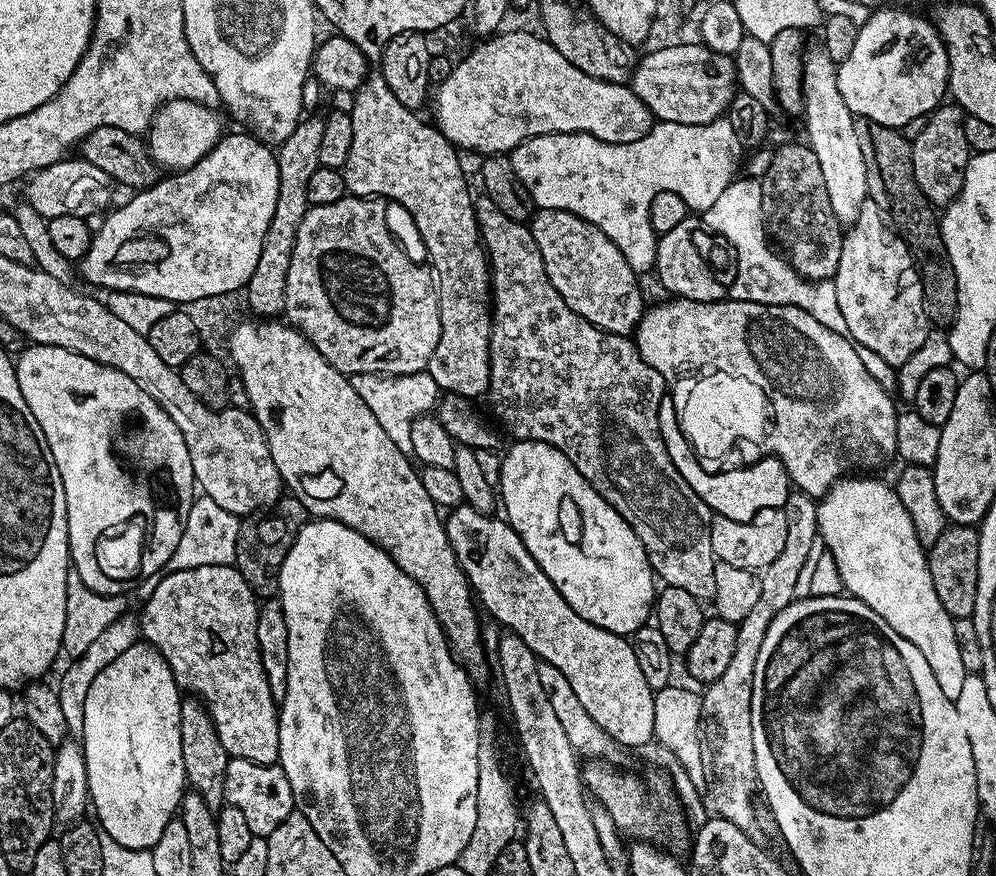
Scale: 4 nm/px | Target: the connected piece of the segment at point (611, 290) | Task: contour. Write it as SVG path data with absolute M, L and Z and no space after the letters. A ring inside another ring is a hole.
M539 209L533 215L530 227L542 253L546 274L554 290L562 294L566 306L604 332L613 332L616 336L635 333L637 324L644 317L646 303L636 281L639 280L637 272L630 262L626 262L615 242L606 238L598 226L566 210Z

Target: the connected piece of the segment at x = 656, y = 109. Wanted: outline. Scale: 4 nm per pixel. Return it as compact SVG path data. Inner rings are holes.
M672 42L669 48L660 48L649 56L639 57L636 69L630 81L630 87L642 102L652 111L657 121L668 126L710 126L715 120L721 119L729 111L731 102L738 93L738 77L736 62L732 56L715 52L700 45L680 45Z

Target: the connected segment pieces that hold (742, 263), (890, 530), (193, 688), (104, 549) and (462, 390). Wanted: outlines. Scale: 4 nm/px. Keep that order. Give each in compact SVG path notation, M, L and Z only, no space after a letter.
M759 179L733 180L730 186L726 186L726 190L722 190L722 194L718 194L714 206L702 213L702 224L707 231L709 228L710 231L717 232L736 251L736 276L734 282L730 282L728 286L731 299L762 302L763 305L800 304L800 307L808 308L813 317L833 333L847 335L848 327L838 309L835 281L831 279L813 282L804 279L779 251L776 253L768 245L770 236L762 214L762 183Z
M845 478L819 497L819 539L838 566L844 592L866 602L906 642L914 642L930 670L934 670L942 694L956 701L969 673L962 666L961 651L955 641L955 619L938 602L925 545L916 536L916 527L902 498L891 483L872 479L876 478Z
M231 564L178 570L162 578L154 594L143 601L142 608L138 612L139 635L166 658L176 685L204 701L229 757L259 764L277 763L280 758L278 700L270 690L270 682L266 682L262 654L258 650L258 597L240 571Z
M32 344L21 354L15 357L14 367L18 386L22 390L22 398L26 398L26 406L30 406L30 414L38 418L38 426L42 426L42 434L46 434L46 442L50 446L50 454L54 454L54 462L58 466L58 474L62 478L62 490L66 494L66 518L68 519L68 555L74 571L80 575L80 580L86 582L90 590L94 590L103 596L123 596L131 593L137 585L150 574L158 571L178 546L182 538L183 527L186 526L187 515L194 499L194 493L198 485L194 478L194 466L190 466L190 450L186 450L186 442L178 426L174 426L174 418L146 394L122 370L114 370L105 364L94 362L77 352L71 352L58 346L46 346L45 344Z
M370 74L364 80L364 84L360 89L354 92L354 106L351 111L351 126L354 131L354 143L350 145L350 158L346 158L344 167L344 186L351 195L362 196L365 198L383 198L385 201L391 202L393 205L401 204L406 211L412 215L412 220L416 223L416 232L420 235L420 240L424 243L424 248L428 251L428 256L432 259L430 263L431 271L434 273L434 279L438 285L440 293L440 337L438 338L438 346L434 346L434 354L430 358L426 371L432 375L434 382L438 382L438 386L445 393L452 393L467 398L475 398L474 396L483 397L488 390L490 382L490 338L492 337L492 309L490 303L490 269L488 267L488 254L484 250L484 241L480 239L480 227L476 221L476 205L474 203L474 192L468 189L468 180L464 177L464 168L460 165L461 153L455 144L450 143L439 128L433 126L429 121L424 122L413 109L403 106L398 98L395 98L394 92L386 85L384 76L379 74Z

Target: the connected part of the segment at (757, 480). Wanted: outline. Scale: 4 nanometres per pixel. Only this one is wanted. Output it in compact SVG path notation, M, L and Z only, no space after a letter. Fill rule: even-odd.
M665 400L660 403L658 422L660 423L660 433L664 439L664 445L674 462L674 466L680 471L682 478L686 478L686 482L690 482L693 490L707 502L713 513L726 518L734 518L738 522L746 522L752 520L754 514L761 512L763 508L784 507L784 503L788 500L790 481L788 472L782 466L780 460L774 459L765 464L759 464L756 472L752 472L752 480L748 480L748 484L752 484L752 488L732 488L732 480L728 480L728 484L724 484L724 480L716 480L716 476L708 477L704 475L704 472L700 473L699 468L696 467L696 462L692 460L691 453L687 453L687 445L681 440L680 432L676 428L672 408Z

